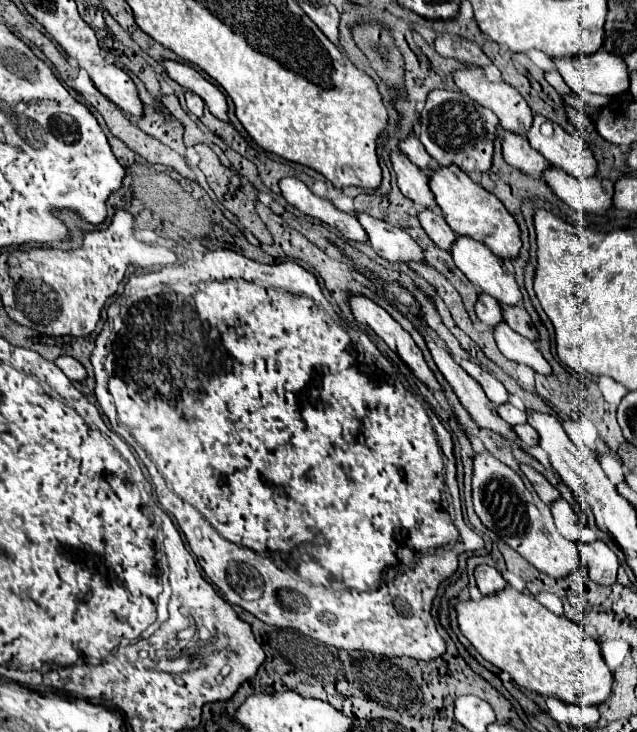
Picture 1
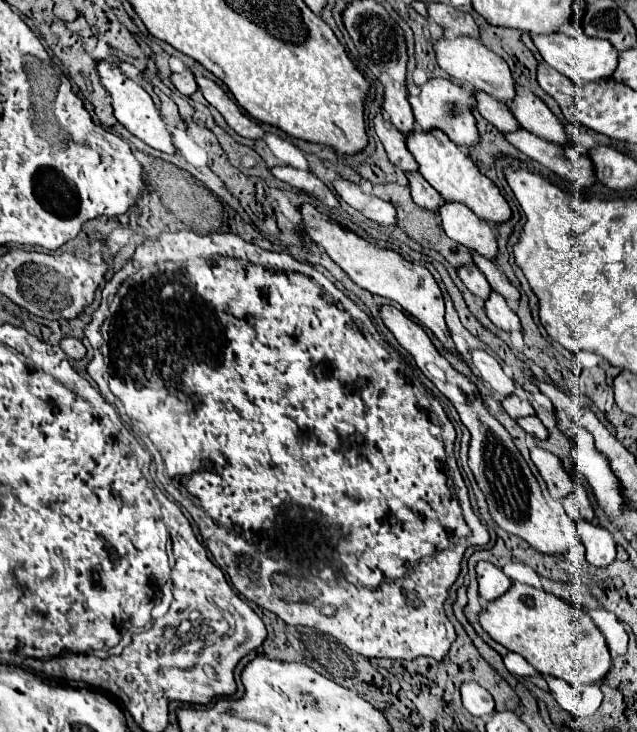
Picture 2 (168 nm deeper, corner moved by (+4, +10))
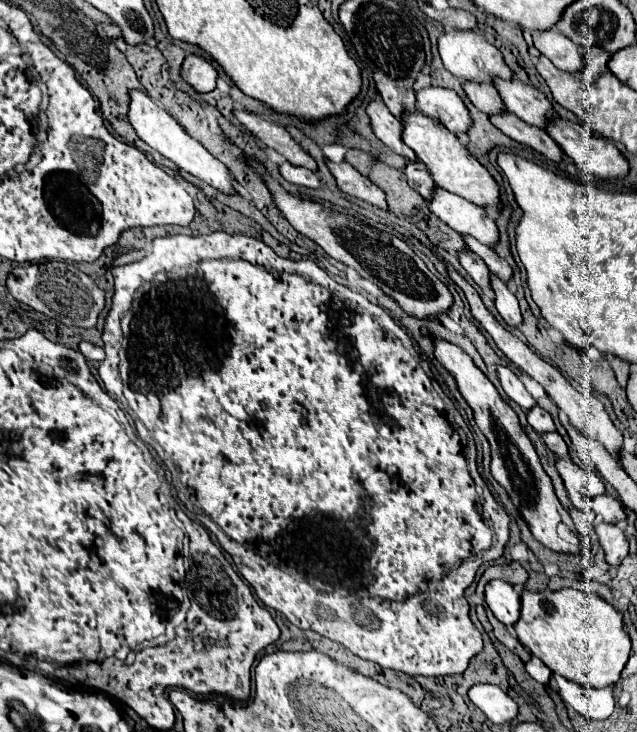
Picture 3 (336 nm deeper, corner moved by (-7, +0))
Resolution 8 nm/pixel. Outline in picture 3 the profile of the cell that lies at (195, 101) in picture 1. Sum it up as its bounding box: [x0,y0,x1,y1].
[182,54,218,94]

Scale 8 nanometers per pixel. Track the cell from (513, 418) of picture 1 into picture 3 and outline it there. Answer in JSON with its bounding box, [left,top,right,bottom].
[528,406,556,434]

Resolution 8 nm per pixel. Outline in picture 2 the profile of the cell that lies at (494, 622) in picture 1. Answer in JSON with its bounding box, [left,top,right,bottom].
[477,582,611,686]

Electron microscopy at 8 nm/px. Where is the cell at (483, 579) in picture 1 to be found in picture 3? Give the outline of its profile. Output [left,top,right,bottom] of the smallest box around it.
[486,580,520,626]

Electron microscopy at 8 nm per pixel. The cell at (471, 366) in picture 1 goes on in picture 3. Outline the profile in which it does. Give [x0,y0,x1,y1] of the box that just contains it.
[498,366,536,410]

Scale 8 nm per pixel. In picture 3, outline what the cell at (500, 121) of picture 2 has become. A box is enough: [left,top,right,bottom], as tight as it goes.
[462,80,504,114]

